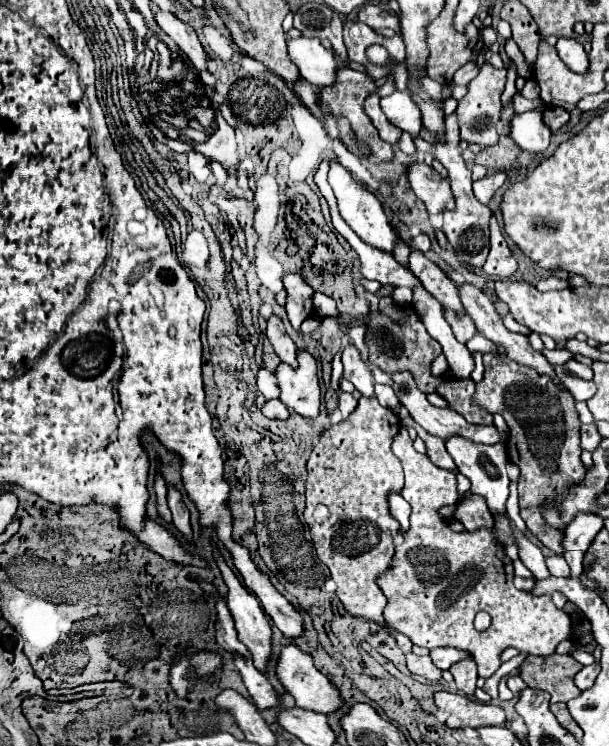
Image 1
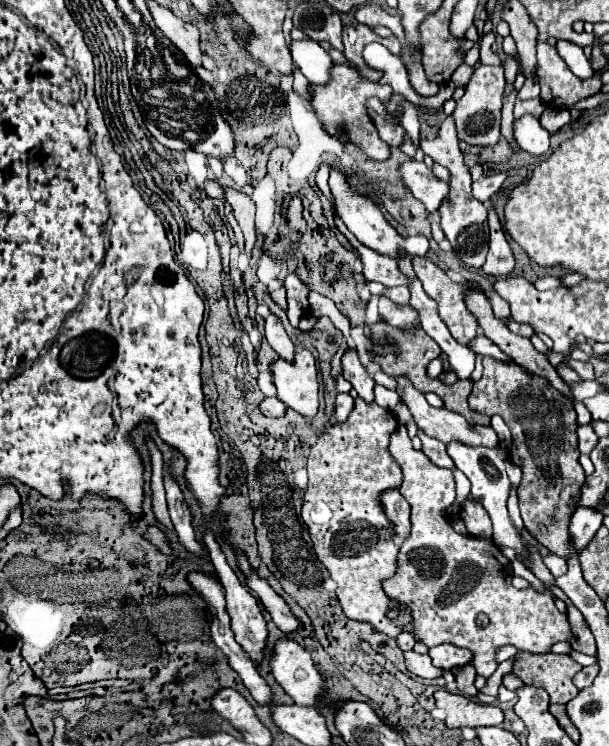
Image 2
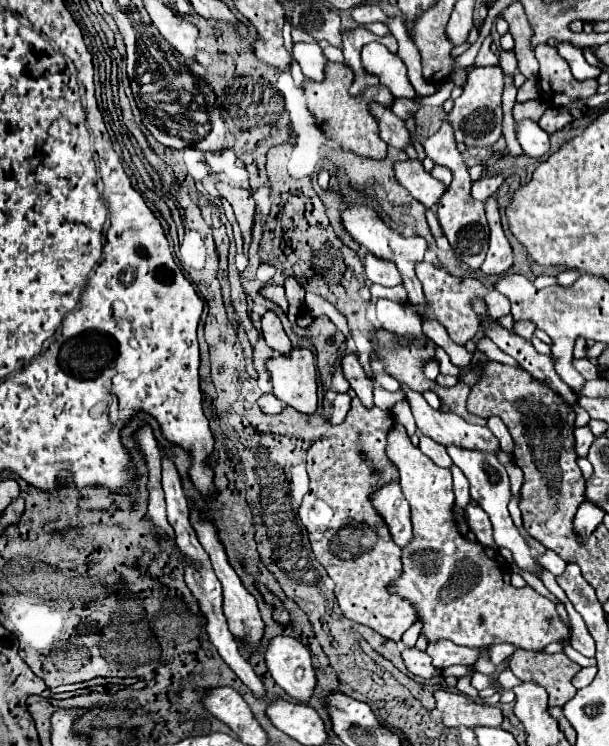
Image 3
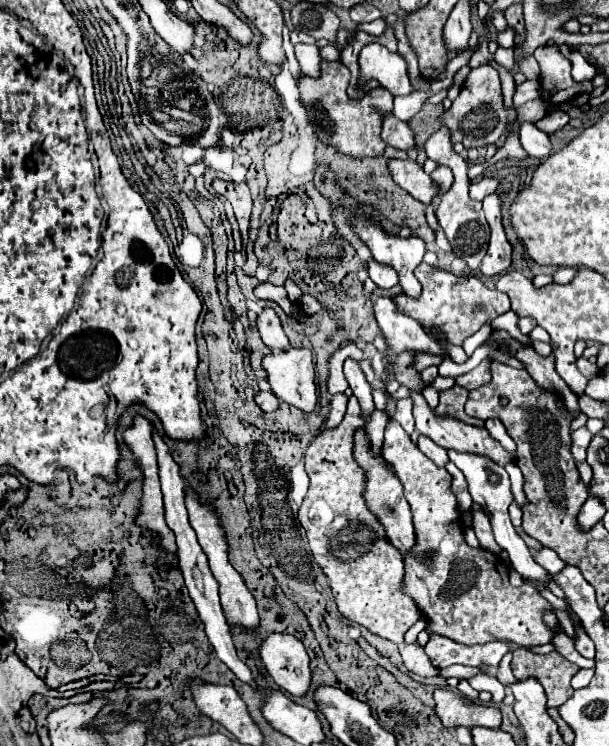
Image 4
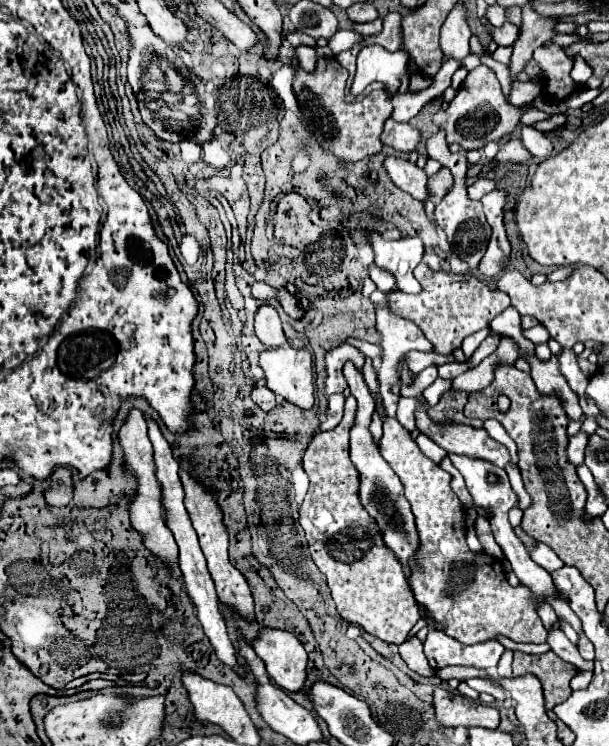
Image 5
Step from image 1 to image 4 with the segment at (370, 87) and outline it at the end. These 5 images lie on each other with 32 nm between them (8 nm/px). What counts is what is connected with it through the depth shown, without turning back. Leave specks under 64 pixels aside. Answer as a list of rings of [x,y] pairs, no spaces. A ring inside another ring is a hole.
[[[324,62],[322,76],[308,78],[304,76],[298,84],[300,92],[304,94],[304,104],[310,114],[312,124],[316,126],[320,140],[332,144],[342,154],[350,154],[354,158],[364,156],[382,156],[386,144],[380,138],[380,120],[382,114],[392,112],[392,94],[382,88],[382,102],[380,104],[360,104],[360,100],[352,100],[346,94],[350,84],[350,70],[342,62]]]

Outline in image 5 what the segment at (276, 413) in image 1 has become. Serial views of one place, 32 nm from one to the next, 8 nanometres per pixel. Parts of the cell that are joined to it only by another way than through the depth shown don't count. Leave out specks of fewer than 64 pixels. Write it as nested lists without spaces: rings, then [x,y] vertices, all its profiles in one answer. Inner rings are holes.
[[[254,388],[254,392],[252,392],[252,400],[262,408],[262,410],[266,410],[266,412],[270,412],[272,408],[276,408],[276,404],[278,404],[278,400],[276,400],[276,396],[272,394],[272,390],[268,390],[268,388]]]

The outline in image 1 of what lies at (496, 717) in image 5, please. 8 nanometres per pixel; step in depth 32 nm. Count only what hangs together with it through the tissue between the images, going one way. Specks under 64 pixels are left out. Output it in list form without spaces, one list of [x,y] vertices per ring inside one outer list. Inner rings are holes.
[[[436,692],[434,704],[448,714],[448,718],[446,718],[448,728],[498,726],[498,724],[504,724],[504,720],[506,720],[506,714],[500,706],[474,702],[466,696],[460,696],[460,694]]]

